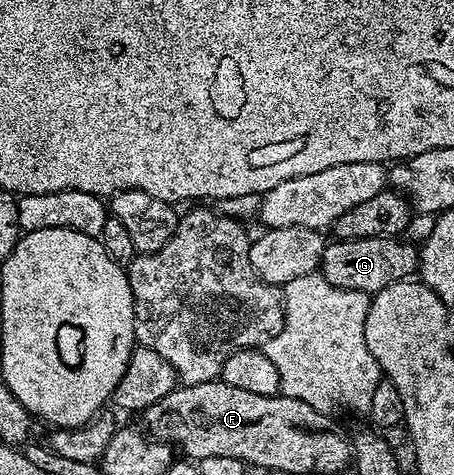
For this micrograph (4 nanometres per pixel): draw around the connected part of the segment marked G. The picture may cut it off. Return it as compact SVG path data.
M363 237L362 239L337 239L326 242L321 258L319 274L331 281L339 289L366 291L370 297L378 291L387 289L392 283L404 283L419 271L419 251L412 242L401 237L380 239Z

